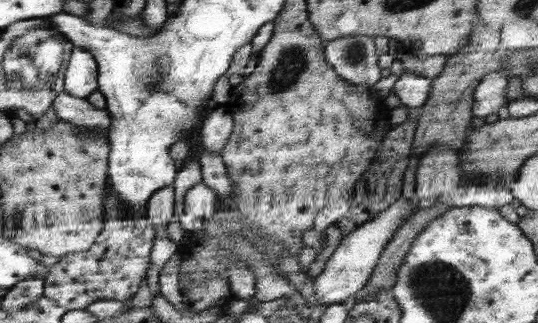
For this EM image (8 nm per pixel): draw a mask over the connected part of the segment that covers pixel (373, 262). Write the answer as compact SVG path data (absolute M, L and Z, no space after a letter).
M401 196L389 207L378 211L376 216L360 223L352 232L344 235L336 249L324 263L322 271L313 278L311 298L321 304L348 303L352 295L366 283L377 265L380 253L403 223L403 212L407 206Z

